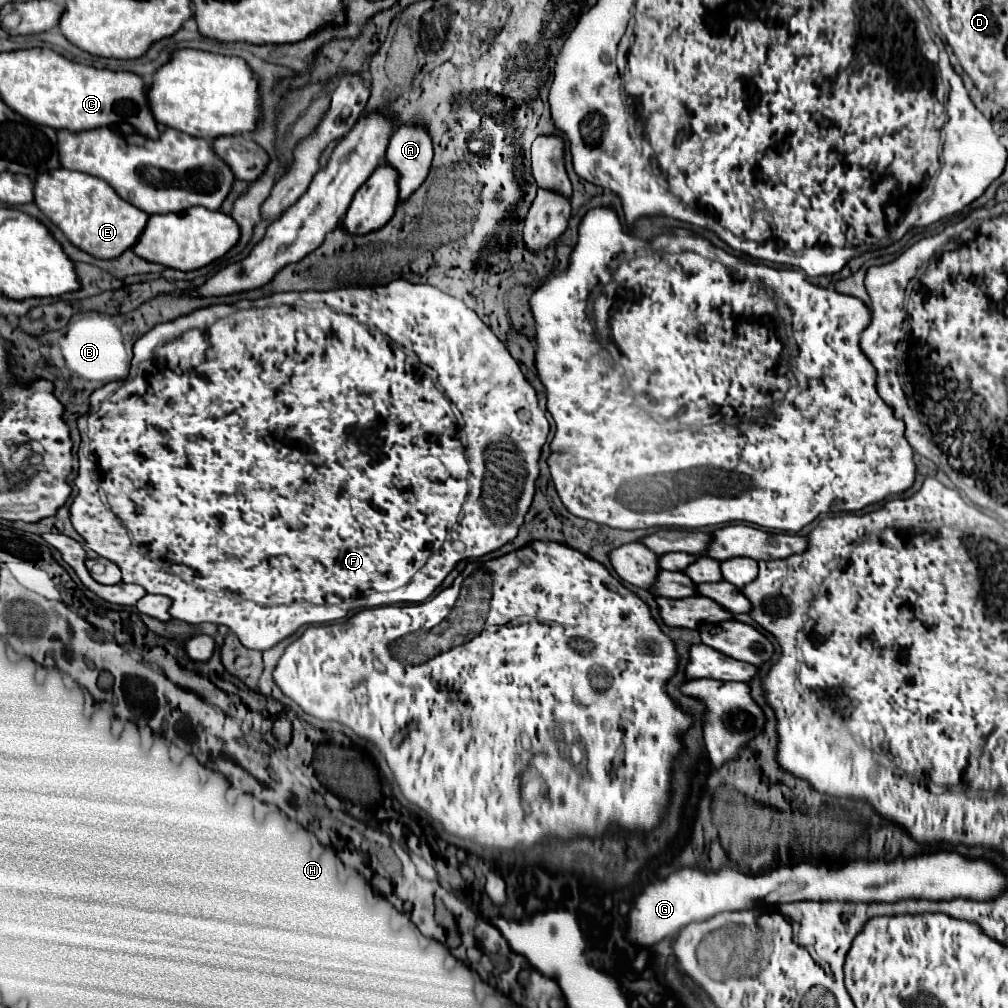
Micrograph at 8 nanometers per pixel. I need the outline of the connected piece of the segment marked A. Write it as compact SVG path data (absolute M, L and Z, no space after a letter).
M402 123L392 133L386 161L400 171L400 199L406 199L416 191L430 169L432 163L432 139L426 125Z

